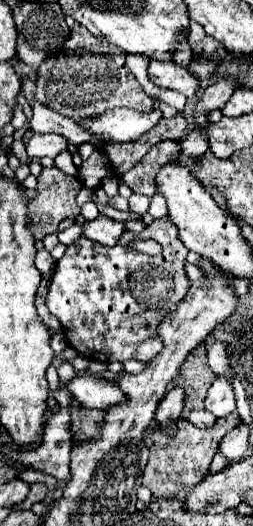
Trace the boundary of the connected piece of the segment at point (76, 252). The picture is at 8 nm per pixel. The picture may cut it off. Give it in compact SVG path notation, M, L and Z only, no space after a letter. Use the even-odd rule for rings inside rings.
M170 217L157 219L146 226L138 235L126 231L120 239L120 245L116 245L116 247L104 247L100 243L88 241L86 237L80 237L78 241L68 245L64 257L56 263L54 275L50 279L50 289L46 295L46 305L48 305L50 313L60 319L68 343L82 357L86 357L90 361L102 361L102 363L110 363L110 361L124 363L130 359L150 363L152 357L156 357L156 353L160 353L160 349L164 347L162 337L158 335L158 325L188 295L190 279L184 269L186 255L188 255L188 249L180 241L178 229ZM138 238L142 240L153 239L159 242L162 246L162 255L148 257L148 255L126 249L126 245L132 239Z

